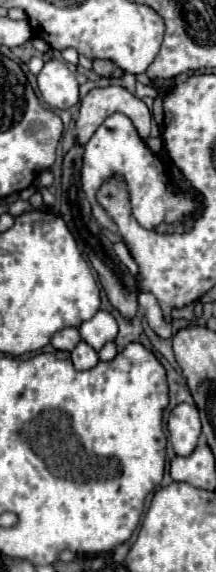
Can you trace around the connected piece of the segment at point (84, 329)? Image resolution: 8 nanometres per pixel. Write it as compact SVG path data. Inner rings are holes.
M99 310L93 318L85 320L81 326L79 326L79 334L81 338L93 346L95 350L101 350L101 346L109 340L115 340L117 336L117 322L115 318L105 312L105 310Z

